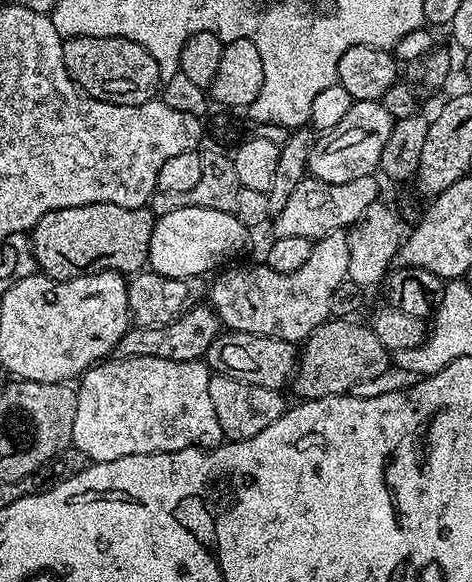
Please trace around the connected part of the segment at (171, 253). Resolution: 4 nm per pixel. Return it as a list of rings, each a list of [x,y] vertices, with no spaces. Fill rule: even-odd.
[[[200,206],[177,208],[172,210],[172,214],[155,219],[152,242],[148,246],[148,268],[168,278],[206,276],[229,265],[233,256],[245,250],[250,236],[251,229],[244,227],[233,212],[208,210]]]

